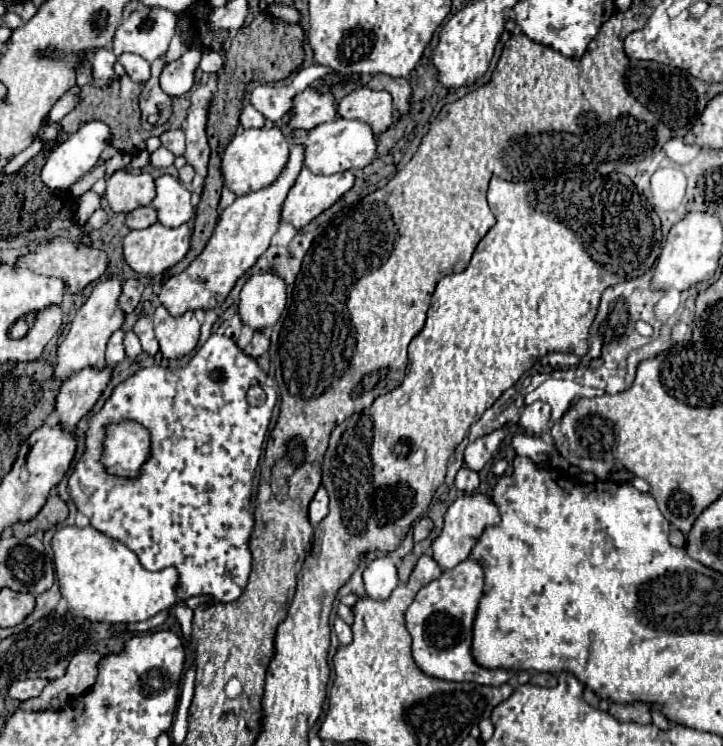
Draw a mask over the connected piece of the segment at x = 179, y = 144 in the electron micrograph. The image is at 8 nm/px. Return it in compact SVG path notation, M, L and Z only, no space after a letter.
M182 129L166 131L166 133L160 135L160 139L162 139L162 145L164 145L170 153L174 153L176 157L184 153L184 131L182 131Z

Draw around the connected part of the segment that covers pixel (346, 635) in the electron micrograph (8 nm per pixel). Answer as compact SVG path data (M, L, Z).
M338 617L336 619L336 623L334 623L334 631L336 631L336 635L338 635L338 641L342 643L342 645L348 645L348 643L352 643L352 629Z

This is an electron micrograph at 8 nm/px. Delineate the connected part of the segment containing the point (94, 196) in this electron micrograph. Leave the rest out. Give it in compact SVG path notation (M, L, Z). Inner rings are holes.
M86 191L80 199L78 199L78 215L76 215L76 223L84 225L88 221L88 217L100 207L100 195L94 191Z

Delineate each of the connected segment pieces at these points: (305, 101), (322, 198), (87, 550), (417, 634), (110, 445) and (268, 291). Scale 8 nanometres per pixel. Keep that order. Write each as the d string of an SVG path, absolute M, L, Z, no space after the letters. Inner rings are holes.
M306 89L294 97L290 129L312 129L336 117L336 103L330 89Z
M302 167L280 213L280 221L302 229L322 211L332 207L354 185L352 171L334 175L314 175Z
M90 525L84 529L58 529L52 539L52 551L60 593L68 601L68 611L76 617L110 625L140 623L170 609L178 601L178 571L174 567L152 573L140 565L136 553L124 543L96 531Z
M466 559L454 569L444 571L440 579L418 591L414 603L406 611L406 627L412 635L414 661L426 675L494 687L508 683L516 675L516 671L512 671L510 675L510 669L484 669L472 657L472 623L476 617L478 601L482 597L482 587L482 567L476 561Z
M132 419L108 423L104 431L106 437L100 463L110 475L136 479L142 471L142 463L150 459L150 431Z
M276 273L252 275L240 293L240 319L254 331L272 327L286 307L286 285Z

